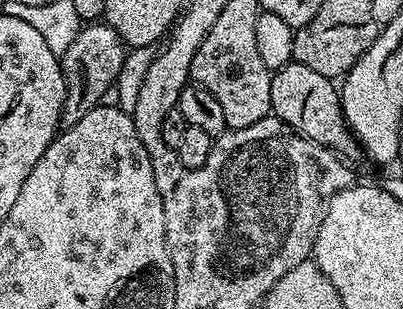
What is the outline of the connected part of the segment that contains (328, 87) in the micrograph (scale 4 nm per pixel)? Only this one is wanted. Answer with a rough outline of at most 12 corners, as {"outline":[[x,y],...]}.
{"outline":[[292,61],[272,74],[274,118],[344,157],[357,140],[340,88]]}

